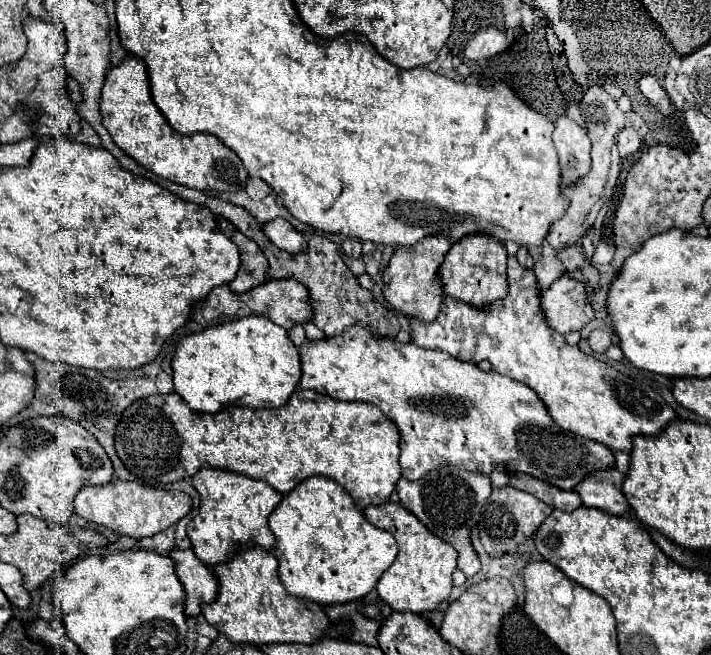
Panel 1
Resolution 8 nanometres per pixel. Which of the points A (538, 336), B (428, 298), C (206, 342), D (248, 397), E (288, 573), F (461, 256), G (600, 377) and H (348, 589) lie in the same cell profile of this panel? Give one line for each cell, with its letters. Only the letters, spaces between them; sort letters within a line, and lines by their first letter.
A G
B
C D
E H
F

